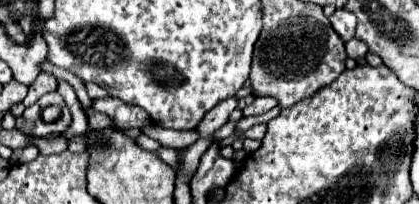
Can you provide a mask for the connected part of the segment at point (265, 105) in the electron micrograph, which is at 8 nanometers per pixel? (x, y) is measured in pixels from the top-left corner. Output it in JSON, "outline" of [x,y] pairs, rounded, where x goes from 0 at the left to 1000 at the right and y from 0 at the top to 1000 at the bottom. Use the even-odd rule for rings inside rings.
{"outline":[[[609,475],[609,495],[580,534],[580,564],[585,564],[585,574],[594,574],[594,564],[628,564],[628,554],[637,554],[642,534],[652,534],[656,505],[661,505],[661,495],[647,485],[647,475]]]}

